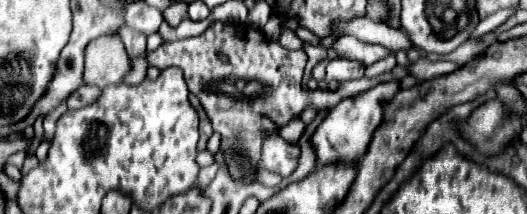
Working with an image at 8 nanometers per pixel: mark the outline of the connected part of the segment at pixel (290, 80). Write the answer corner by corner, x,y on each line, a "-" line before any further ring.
214,22
200,36
182,38
176,42
164,42
158,50
148,54
148,62
152,66
156,66
158,70
164,70
170,66
182,68
188,90
194,96
198,96
202,108
206,110
208,118
212,120
214,130
222,134
222,150
226,152
226,164
228,164
228,170
232,172
232,176
236,176
236,178
242,178
248,172
254,174
254,170
258,168
260,148
262,148
262,138
260,138
262,130
272,134
278,128
282,128
284,124
288,124
294,116
298,116
304,108
316,106
316,96
318,96
316,90
302,88
304,68
308,62
306,52
302,48
286,50
284,46
280,46
280,42
268,40
260,30
250,28
246,24
240,24
240,34
238,34
236,24

